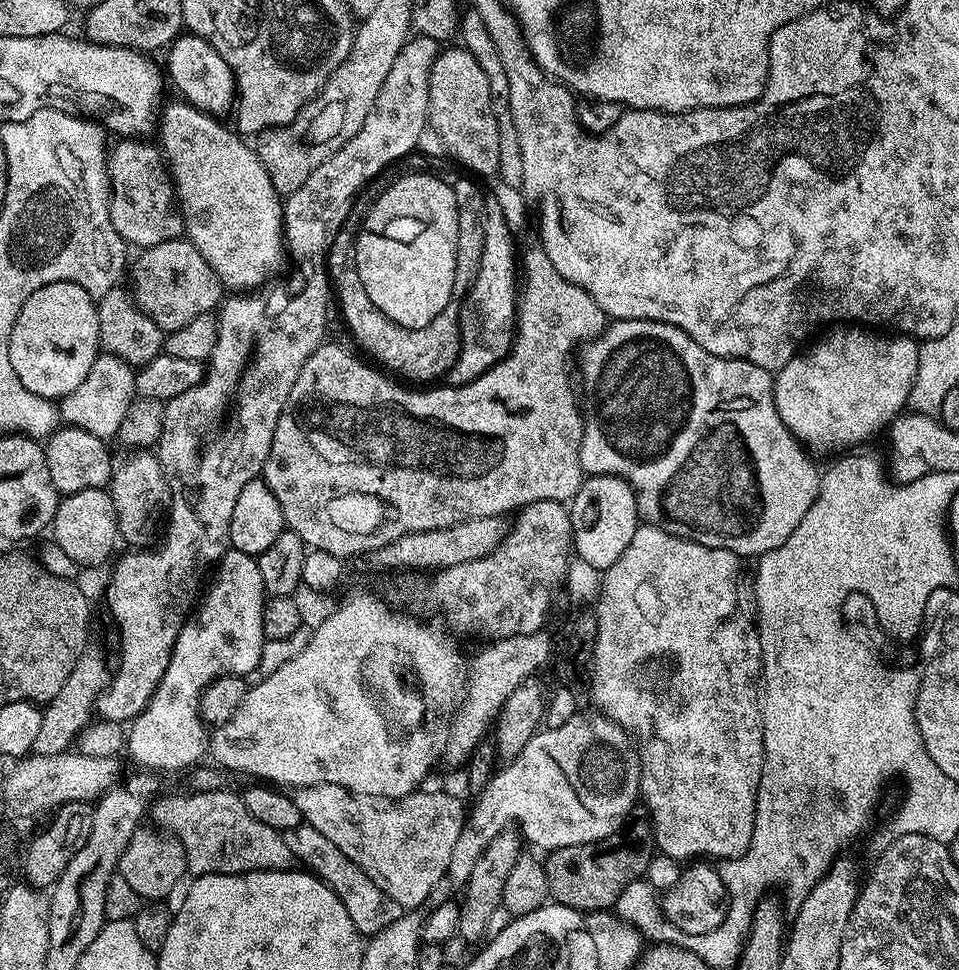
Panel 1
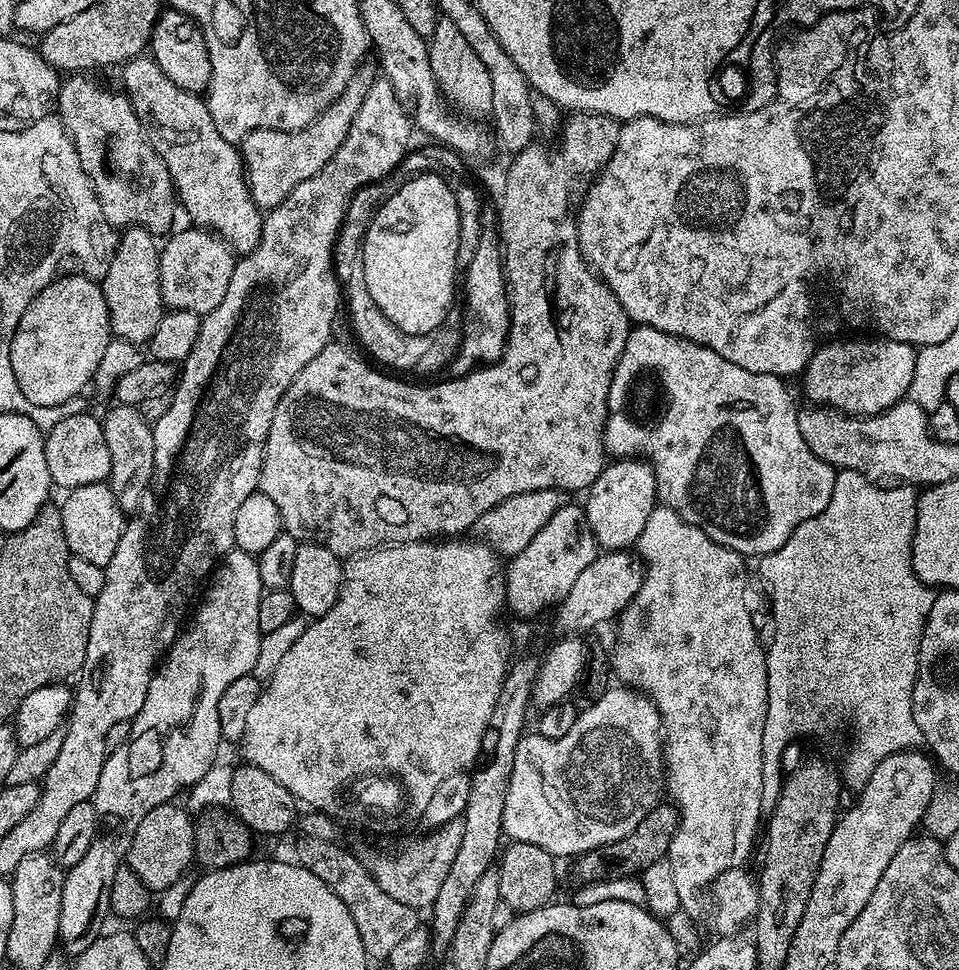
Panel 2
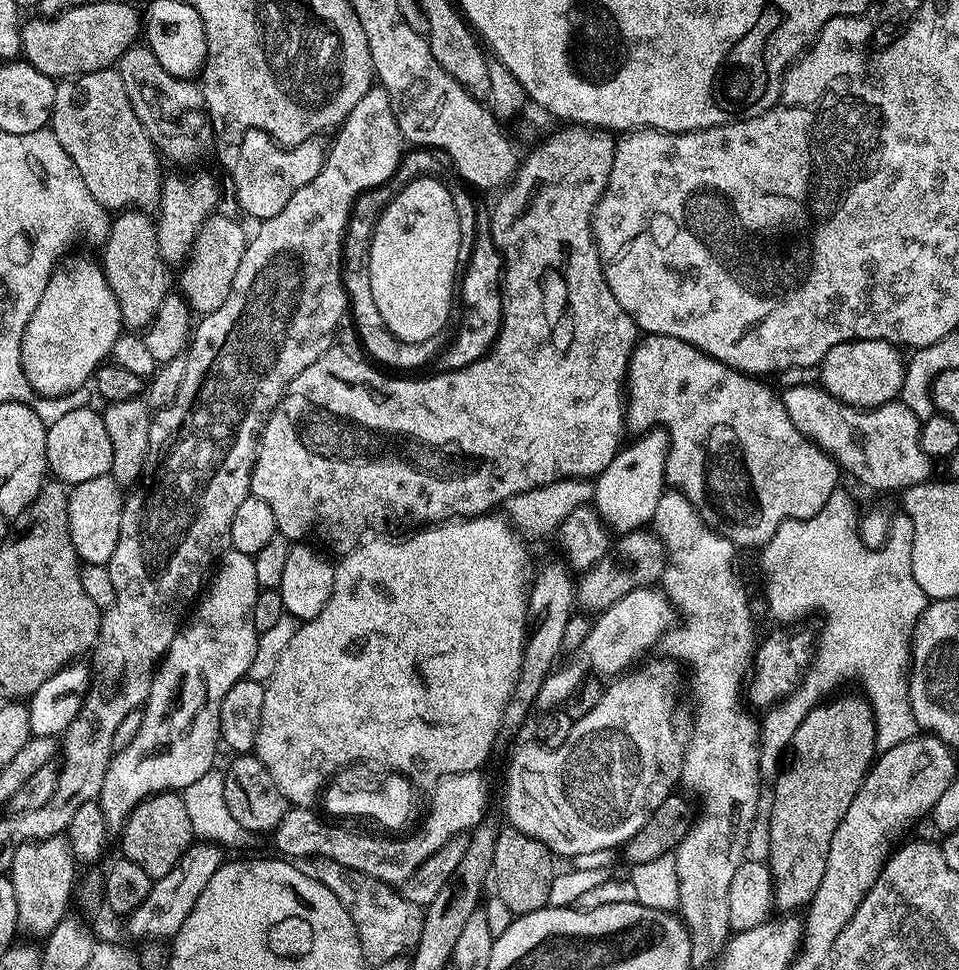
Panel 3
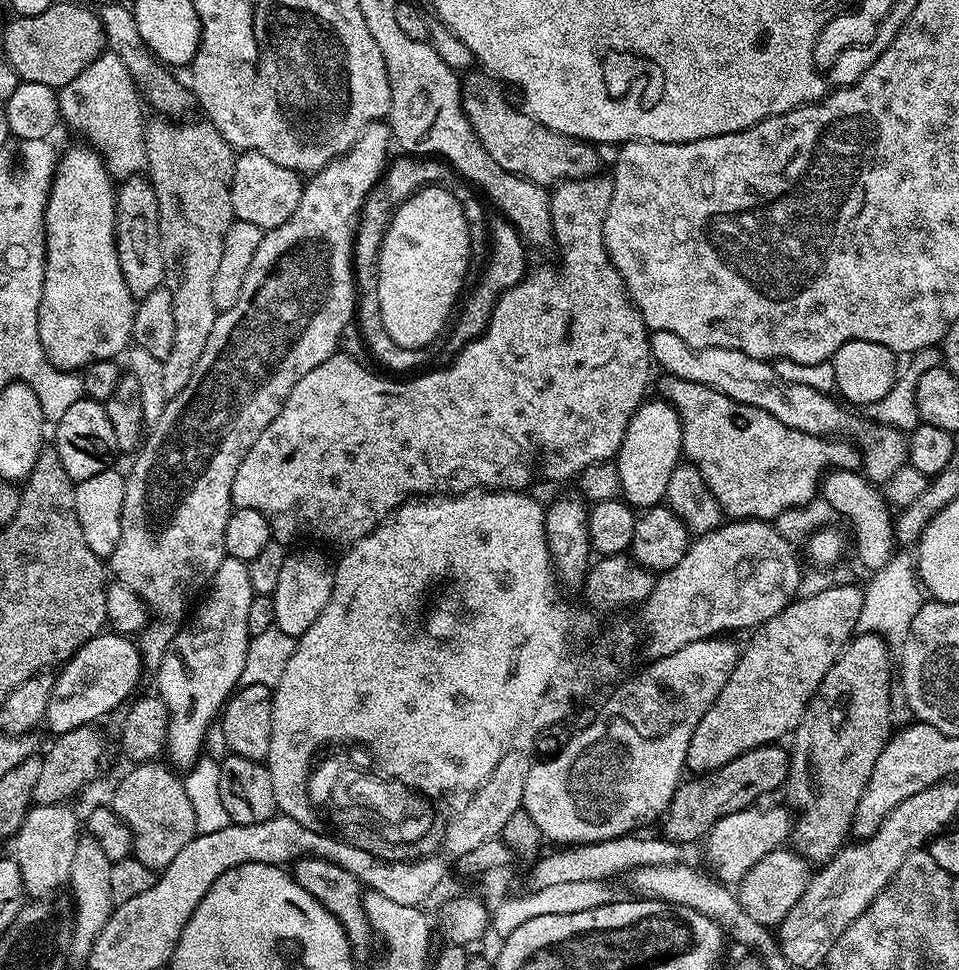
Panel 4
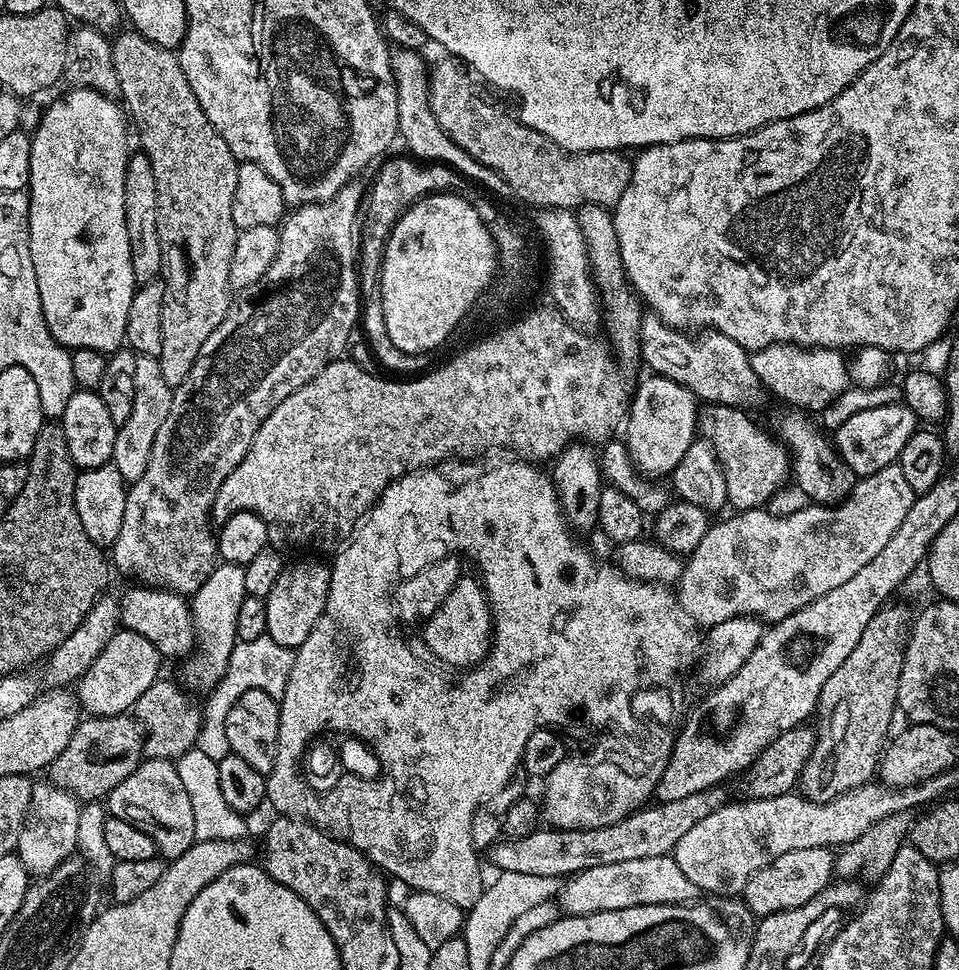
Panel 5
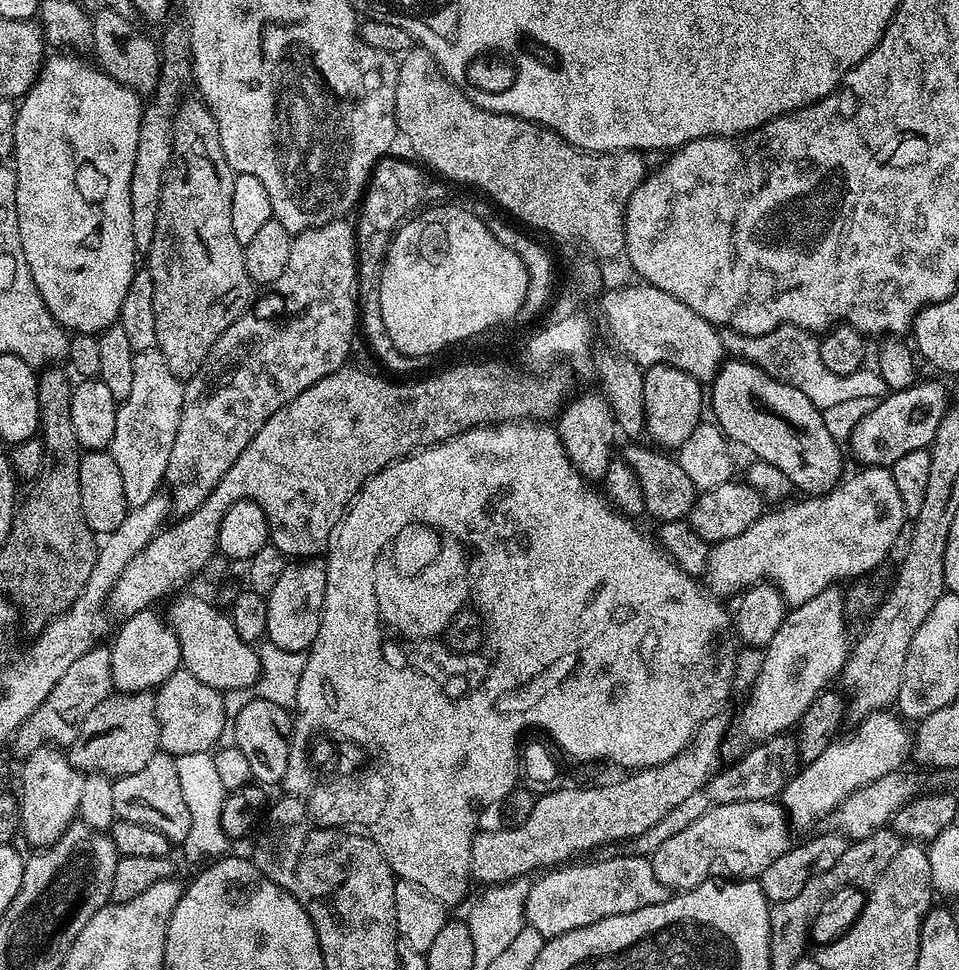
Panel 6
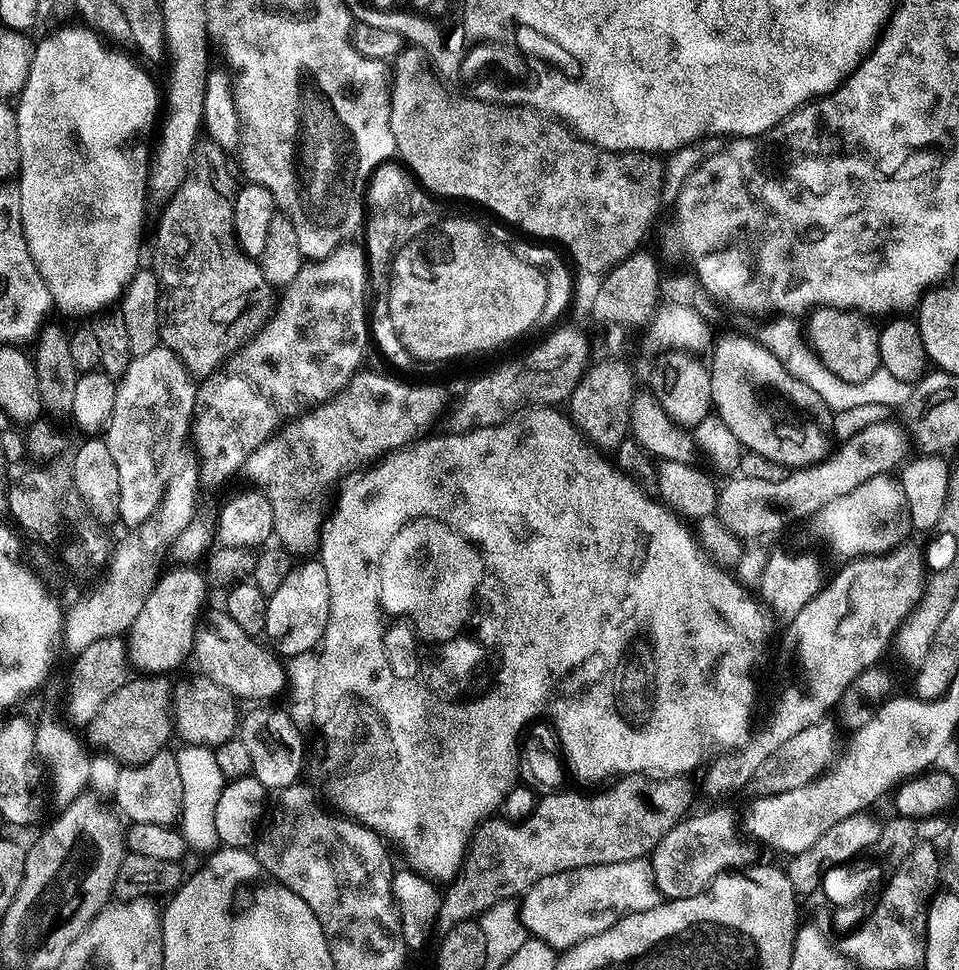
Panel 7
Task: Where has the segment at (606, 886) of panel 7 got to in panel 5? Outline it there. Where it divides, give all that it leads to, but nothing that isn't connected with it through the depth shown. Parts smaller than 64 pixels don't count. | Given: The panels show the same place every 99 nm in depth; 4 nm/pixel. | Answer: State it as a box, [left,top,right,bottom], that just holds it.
[558,854,697,916]

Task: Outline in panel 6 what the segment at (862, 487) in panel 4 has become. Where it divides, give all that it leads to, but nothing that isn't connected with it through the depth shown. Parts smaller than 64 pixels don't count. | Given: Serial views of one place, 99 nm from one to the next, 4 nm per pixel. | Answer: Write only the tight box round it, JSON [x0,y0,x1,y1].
[710,358,841,496]

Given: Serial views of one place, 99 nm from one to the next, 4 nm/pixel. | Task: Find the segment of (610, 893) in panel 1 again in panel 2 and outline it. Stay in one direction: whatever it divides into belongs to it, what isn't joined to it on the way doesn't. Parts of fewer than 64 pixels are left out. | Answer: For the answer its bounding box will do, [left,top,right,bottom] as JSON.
[575,802,680,881]

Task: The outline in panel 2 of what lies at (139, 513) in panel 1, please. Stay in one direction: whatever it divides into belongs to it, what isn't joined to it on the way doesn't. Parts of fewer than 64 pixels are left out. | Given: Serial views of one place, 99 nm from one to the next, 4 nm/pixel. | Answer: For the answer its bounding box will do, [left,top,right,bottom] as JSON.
[102,403,154,510]

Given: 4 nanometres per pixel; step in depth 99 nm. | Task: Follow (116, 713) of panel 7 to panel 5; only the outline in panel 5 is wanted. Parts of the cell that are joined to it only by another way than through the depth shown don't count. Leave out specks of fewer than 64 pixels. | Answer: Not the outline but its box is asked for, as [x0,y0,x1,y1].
[50,715,145,802]

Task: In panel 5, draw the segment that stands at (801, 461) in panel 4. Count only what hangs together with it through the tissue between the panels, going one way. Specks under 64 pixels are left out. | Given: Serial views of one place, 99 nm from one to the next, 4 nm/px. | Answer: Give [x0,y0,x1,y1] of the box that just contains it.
[698,402,918,509]

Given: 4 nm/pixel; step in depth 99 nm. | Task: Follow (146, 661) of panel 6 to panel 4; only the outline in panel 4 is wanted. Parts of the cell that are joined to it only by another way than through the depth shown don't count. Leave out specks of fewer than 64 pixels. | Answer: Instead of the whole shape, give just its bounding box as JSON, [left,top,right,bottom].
[46,630,142,734]

